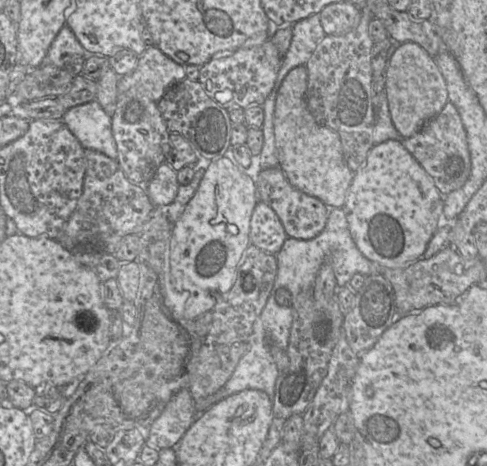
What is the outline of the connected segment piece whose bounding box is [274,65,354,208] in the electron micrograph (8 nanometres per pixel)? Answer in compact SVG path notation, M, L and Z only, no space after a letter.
M305 65L293 68L277 92L274 110L274 135L279 167L298 190L321 200L329 208L343 208L354 177L343 154L338 133L316 122L309 111L306 91L308 72Z

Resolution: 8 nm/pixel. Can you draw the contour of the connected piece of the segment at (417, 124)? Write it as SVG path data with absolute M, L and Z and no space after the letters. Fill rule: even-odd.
M414 42L401 43L389 58L385 91L392 122L403 138L417 133L448 101L446 83L434 58Z

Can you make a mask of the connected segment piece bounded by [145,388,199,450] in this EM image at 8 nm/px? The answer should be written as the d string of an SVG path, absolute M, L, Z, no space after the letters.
M181 389L151 424L145 445L155 450L174 447L198 414L189 389Z

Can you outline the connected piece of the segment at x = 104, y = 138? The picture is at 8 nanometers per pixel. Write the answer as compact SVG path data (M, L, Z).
M96 99L68 109L62 121L85 149L99 151L112 159L117 159L112 117Z

